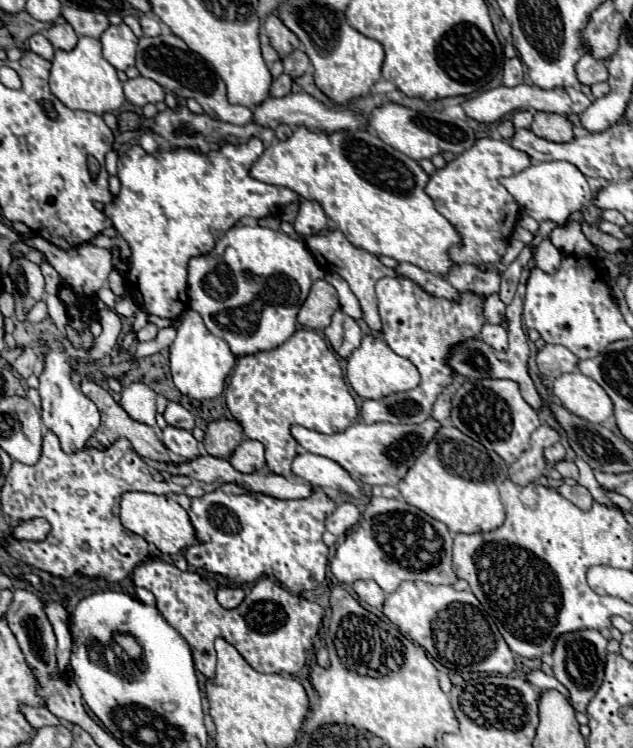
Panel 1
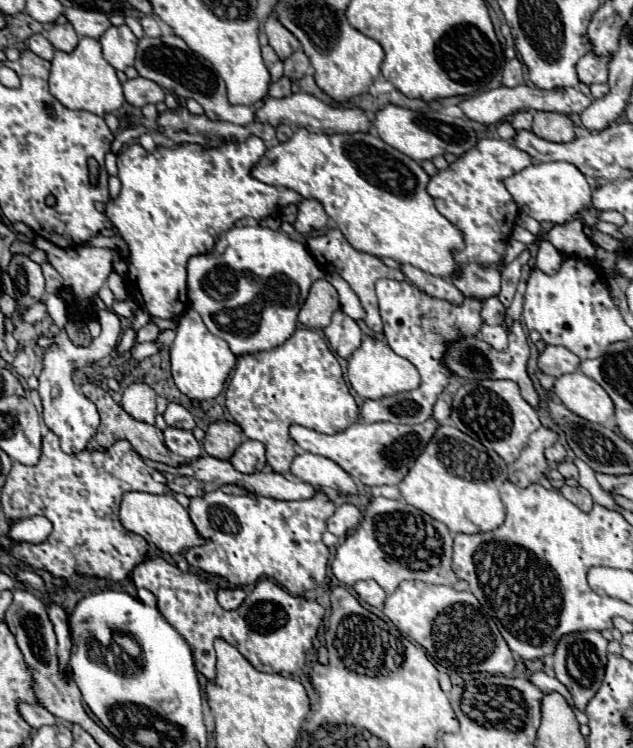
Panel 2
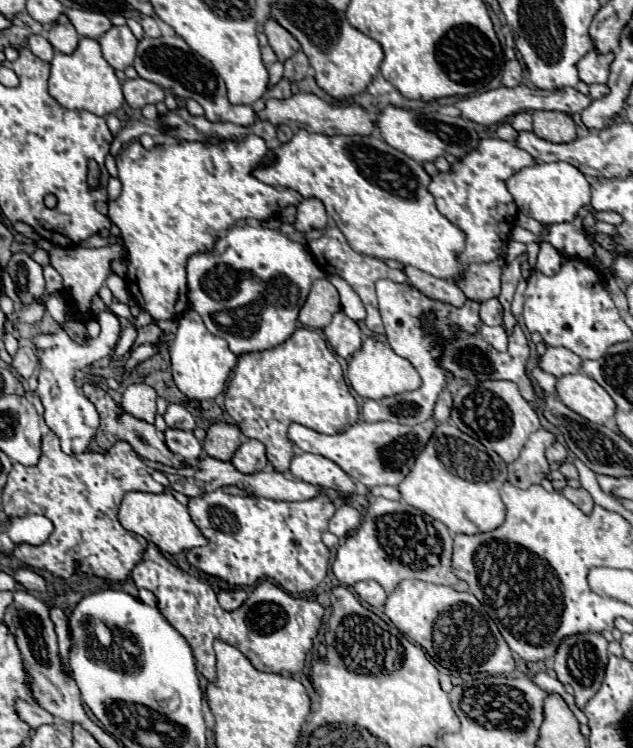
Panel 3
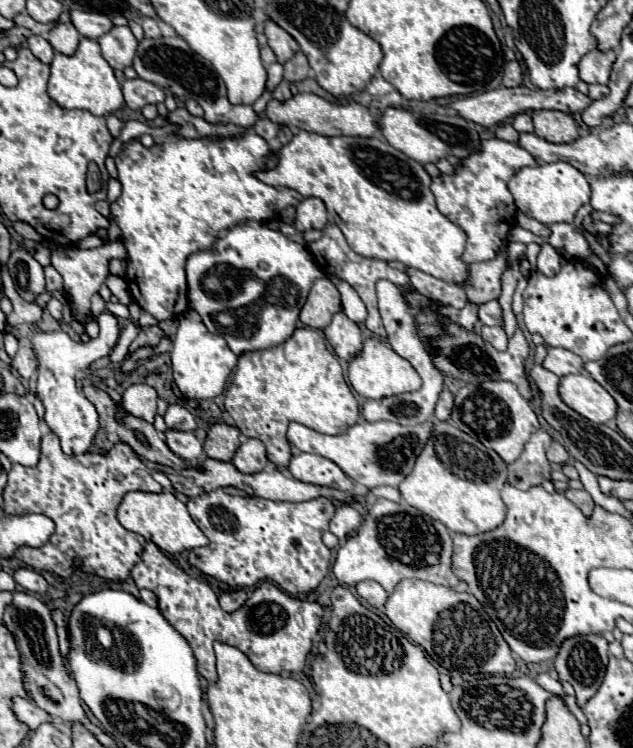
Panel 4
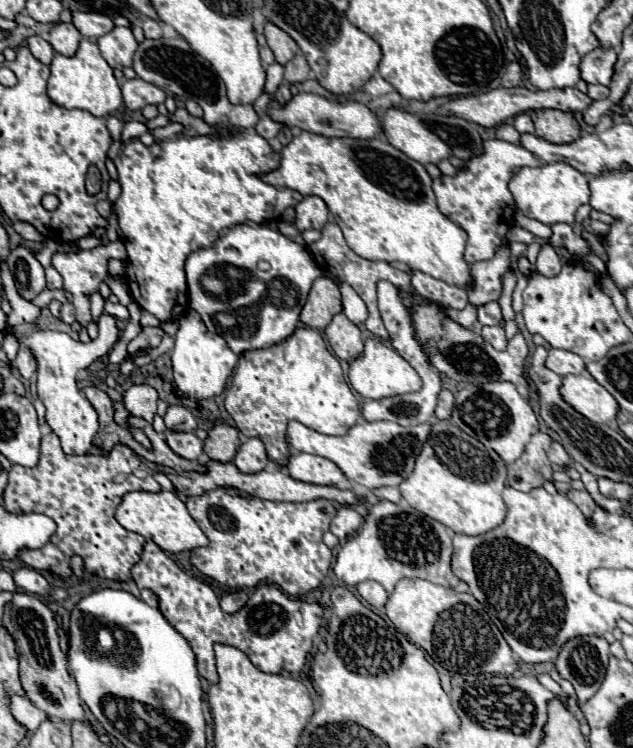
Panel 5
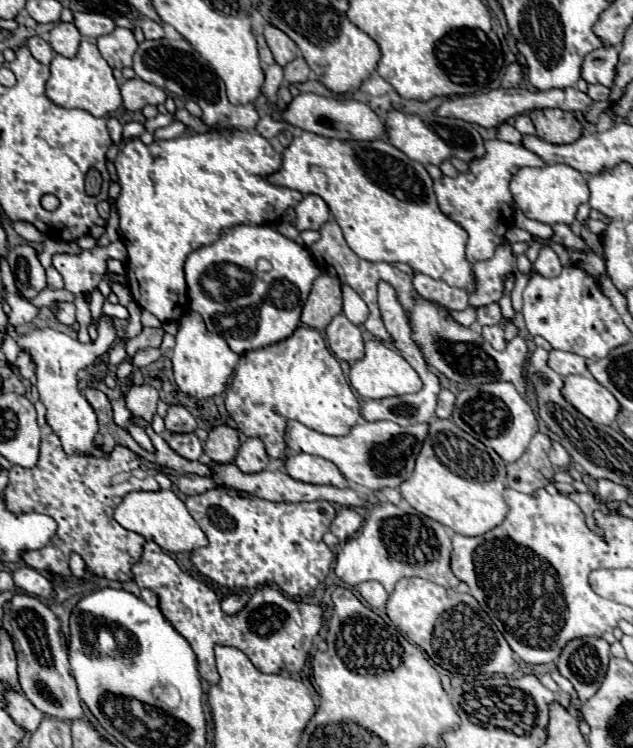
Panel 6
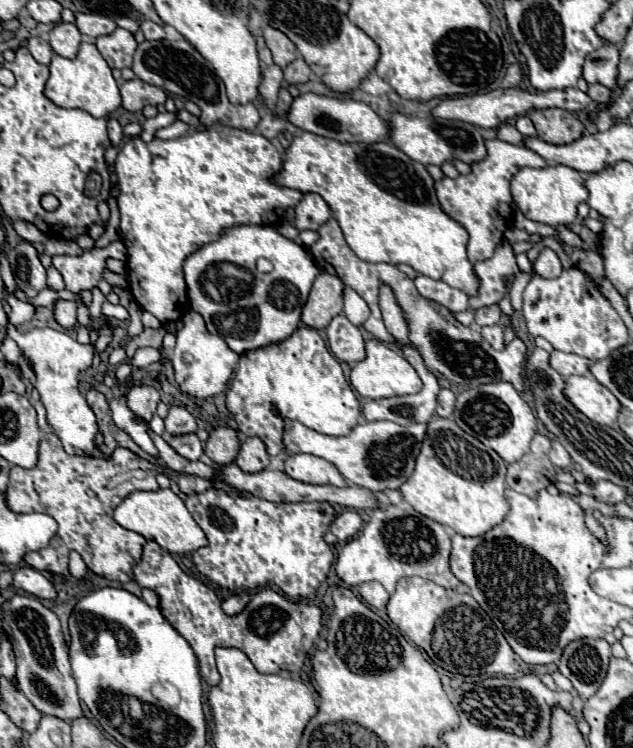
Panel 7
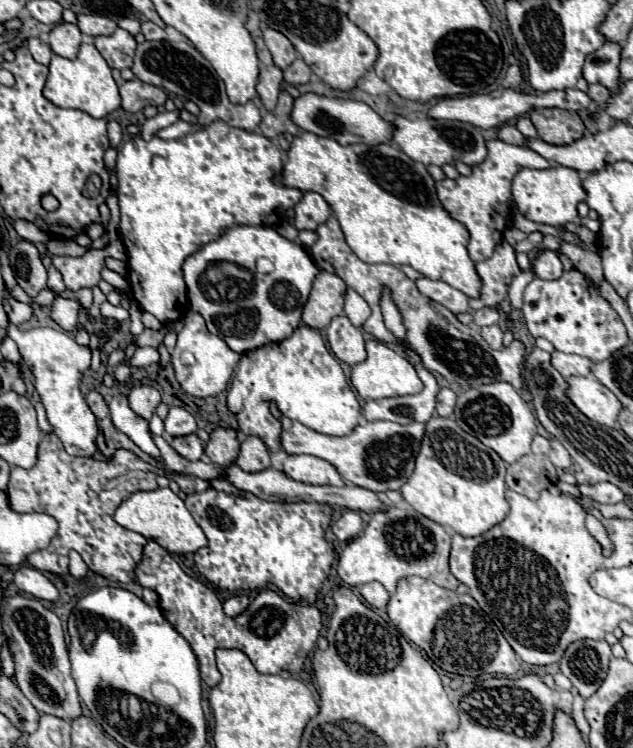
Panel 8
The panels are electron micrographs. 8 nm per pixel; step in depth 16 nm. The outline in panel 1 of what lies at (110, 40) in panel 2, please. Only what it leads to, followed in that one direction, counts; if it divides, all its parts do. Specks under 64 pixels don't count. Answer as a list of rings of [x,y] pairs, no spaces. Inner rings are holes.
[[[126,24],[110,26],[100,36],[100,42],[102,42],[102,48],[104,48],[104,58],[116,70],[126,70],[128,66],[134,66],[138,38]]]

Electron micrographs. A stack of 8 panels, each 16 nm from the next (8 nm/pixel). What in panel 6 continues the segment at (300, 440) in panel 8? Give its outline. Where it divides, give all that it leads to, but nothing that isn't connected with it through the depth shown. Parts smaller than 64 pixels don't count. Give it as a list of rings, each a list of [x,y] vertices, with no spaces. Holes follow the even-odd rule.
[[[288,422],[286,444],[294,452],[308,452],[334,462],[340,472],[360,486],[370,490],[378,488],[398,488],[414,470],[414,460],[428,436],[428,424],[400,426],[396,422],[362,422],[356,424],[346,436],[326,436],[316,430],[306,428],[300,422]]]

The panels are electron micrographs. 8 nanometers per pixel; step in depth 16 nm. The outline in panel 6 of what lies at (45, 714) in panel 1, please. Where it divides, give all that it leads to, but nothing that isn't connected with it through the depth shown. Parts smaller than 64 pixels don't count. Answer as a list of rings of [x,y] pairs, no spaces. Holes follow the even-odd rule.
[[[6,692],[6,700],[8,700],[8,712],[10,712],[10,716],[16,720],[16,724],[20,724],[28,732],[34,732],[40,726],[40,722],[46,718],[46,714],[42,710],[38,710],[22,694]]]

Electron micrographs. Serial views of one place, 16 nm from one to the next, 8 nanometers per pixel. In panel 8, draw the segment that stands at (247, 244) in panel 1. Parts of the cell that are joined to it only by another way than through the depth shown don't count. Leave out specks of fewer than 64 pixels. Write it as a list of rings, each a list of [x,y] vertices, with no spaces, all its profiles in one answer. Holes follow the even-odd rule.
[[[232,226],[216,242],[202,246],[184,262],[184,282],[188,288],[190,308],[194,312],[200,312],[202,318],[206,320],[208,330],[220,336],[238,354],[244,354],[248,350],[272,342],[280,342],[298,328],[302,308],[308,300],[312,282],[318,276],[318,272],[320,270],[316,268],[310,254],[302,246],[280,236],[270,226]],[[258,258],[268,258],[274,264],[274,272],[258,274],[256,272]]]

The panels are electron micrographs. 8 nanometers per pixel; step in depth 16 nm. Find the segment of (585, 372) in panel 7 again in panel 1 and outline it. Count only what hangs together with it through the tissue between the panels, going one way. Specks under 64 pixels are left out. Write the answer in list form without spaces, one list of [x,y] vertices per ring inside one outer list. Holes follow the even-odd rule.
[[[546,344],[544,348],[538,350],[536,354],[536,364],[542,376],[546,378],[558,378],[566,372],[574,372],[578,358],[564,346],[554,346]]]

